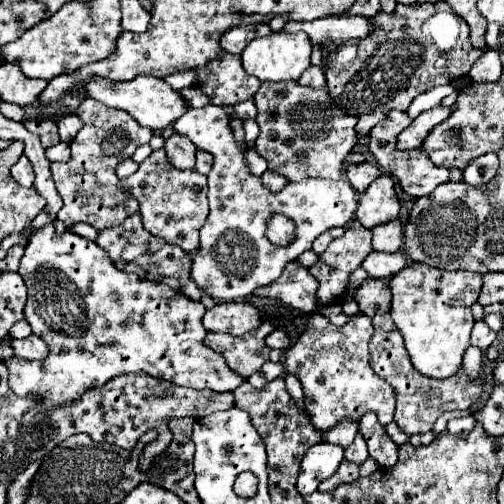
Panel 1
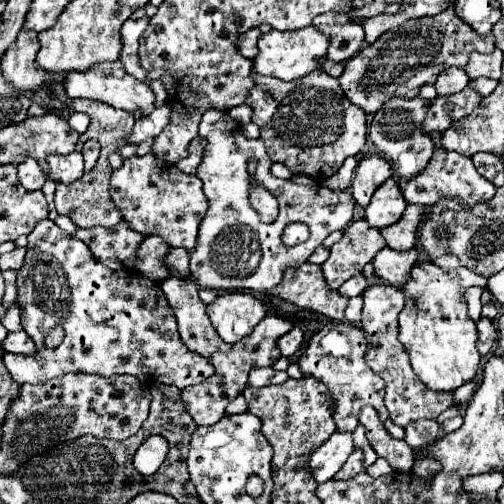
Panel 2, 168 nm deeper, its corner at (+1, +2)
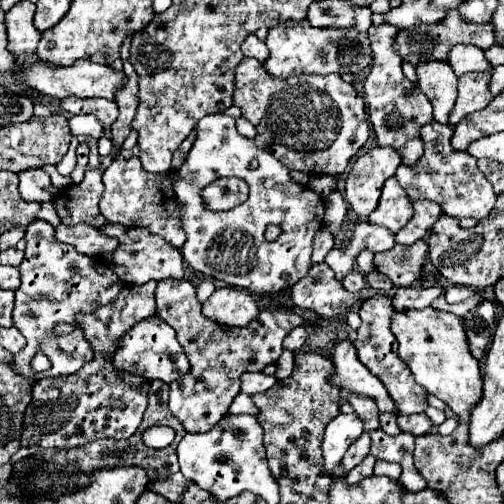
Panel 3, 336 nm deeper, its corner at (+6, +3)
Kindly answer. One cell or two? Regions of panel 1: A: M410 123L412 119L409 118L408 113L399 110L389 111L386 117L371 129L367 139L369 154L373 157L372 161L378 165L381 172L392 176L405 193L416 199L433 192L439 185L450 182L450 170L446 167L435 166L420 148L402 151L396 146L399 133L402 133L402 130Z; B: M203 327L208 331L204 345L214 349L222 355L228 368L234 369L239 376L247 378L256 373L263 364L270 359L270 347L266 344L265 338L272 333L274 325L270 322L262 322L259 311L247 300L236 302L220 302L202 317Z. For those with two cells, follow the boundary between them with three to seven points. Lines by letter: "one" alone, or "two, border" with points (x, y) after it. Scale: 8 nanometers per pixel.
A: one
B: two, border (262, 322), (257, 328), (241, 335), (208, 332)

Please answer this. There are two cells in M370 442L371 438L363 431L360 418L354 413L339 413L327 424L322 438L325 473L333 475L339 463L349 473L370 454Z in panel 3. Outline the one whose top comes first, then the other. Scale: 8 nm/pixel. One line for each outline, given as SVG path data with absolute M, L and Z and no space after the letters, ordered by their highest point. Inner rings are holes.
M339 413L327 424L322 438L322 461L326 474L333 475L351 443L362 433L362 420L354 413Z
M363 431L359 438L356 438L347 452L345 452L343 458L341 459L341 467L349 473L357 465L361 464L361 461L365 459L365 456L370 454L370 436Z

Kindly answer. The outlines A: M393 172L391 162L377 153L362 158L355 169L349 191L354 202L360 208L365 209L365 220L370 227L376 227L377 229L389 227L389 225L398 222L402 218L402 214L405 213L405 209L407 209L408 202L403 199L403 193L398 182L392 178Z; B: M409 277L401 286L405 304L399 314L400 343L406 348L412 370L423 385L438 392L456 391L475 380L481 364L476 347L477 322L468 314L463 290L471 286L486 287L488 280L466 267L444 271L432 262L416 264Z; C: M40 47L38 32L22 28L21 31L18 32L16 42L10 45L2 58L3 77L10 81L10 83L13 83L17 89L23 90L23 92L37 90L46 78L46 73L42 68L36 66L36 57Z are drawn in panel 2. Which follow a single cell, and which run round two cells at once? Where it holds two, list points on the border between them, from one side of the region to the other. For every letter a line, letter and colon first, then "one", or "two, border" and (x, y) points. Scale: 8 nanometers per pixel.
A: two, border (391, 178), (388, 178), (373, 193), (365, 208)
B: one
C: one

